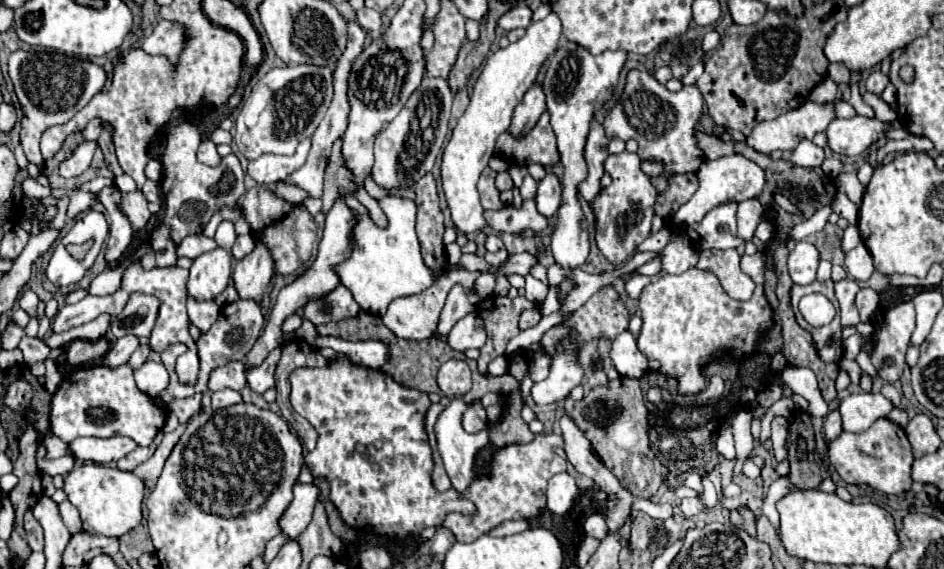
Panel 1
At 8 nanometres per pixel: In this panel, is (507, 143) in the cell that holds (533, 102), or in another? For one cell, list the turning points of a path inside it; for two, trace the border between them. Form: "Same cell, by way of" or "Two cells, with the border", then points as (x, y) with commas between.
Two cells, with the border (509, 130), (516, 137), (521, 138), (522, 135), (525, 135), (536, 125), (542, 113), (545, 113), (547, 110)

